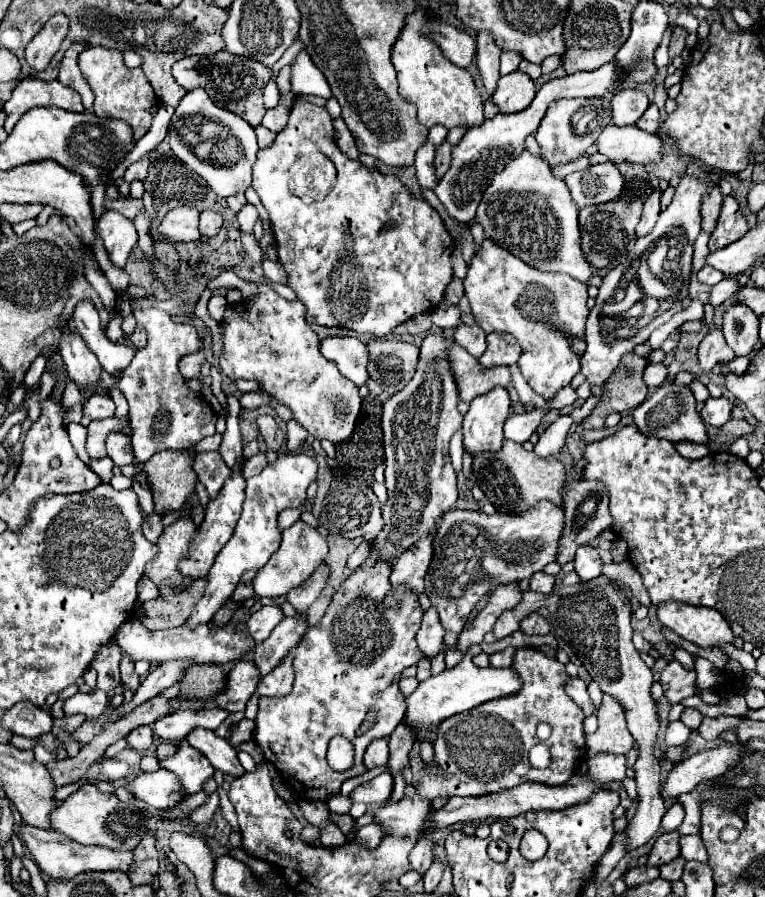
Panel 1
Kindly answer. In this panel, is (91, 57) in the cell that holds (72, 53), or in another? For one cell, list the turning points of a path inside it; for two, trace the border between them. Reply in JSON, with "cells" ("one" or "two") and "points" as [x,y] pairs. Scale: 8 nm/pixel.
{"cells":"two","points":[[86,47],[79,55],[78,64],[83,77],[89,83],[95,96],[93,111]]}

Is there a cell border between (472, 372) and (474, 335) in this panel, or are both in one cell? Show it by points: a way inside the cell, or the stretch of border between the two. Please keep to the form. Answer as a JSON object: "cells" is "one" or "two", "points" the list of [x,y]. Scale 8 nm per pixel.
{"cells":"two","points":[[452,341],[457,342],[459,345],[461,345],[461,347],[463,349],[466,349],[471,355],[473,355],[473,357],[478,358]]}

